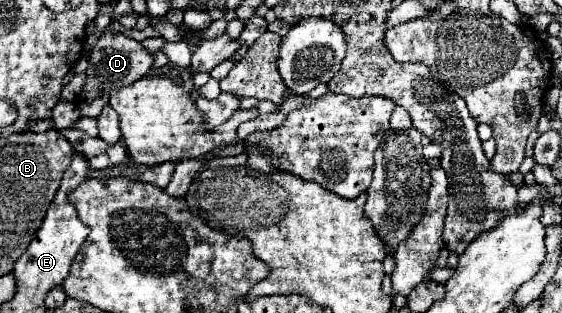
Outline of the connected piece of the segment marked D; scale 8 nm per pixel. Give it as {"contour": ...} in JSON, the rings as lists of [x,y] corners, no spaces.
{"contour":[[[103,32],[103,36],[99,38],[99,42],[95,44],[95,48],[89,54],[89,68],[87,68],[87,78],[85,78],[85,86],[79,94],[79,110],[81,116],[91,116],[97,118],[101,108],[107,104],[107,94],[113,88],[119,86],[127,86],[139,78],[143,78],[149,70],[153,68],[153,54],[147,52],[141,42],[119,34],[119,32]]]}

